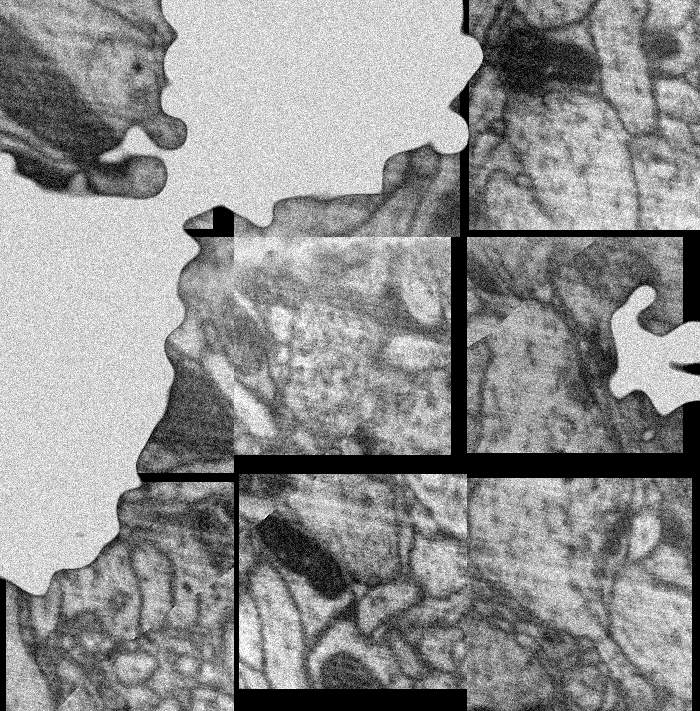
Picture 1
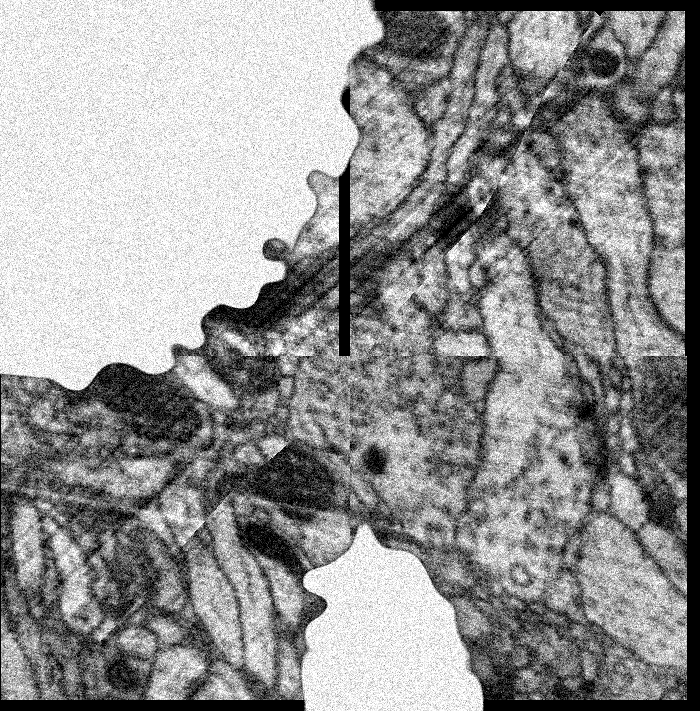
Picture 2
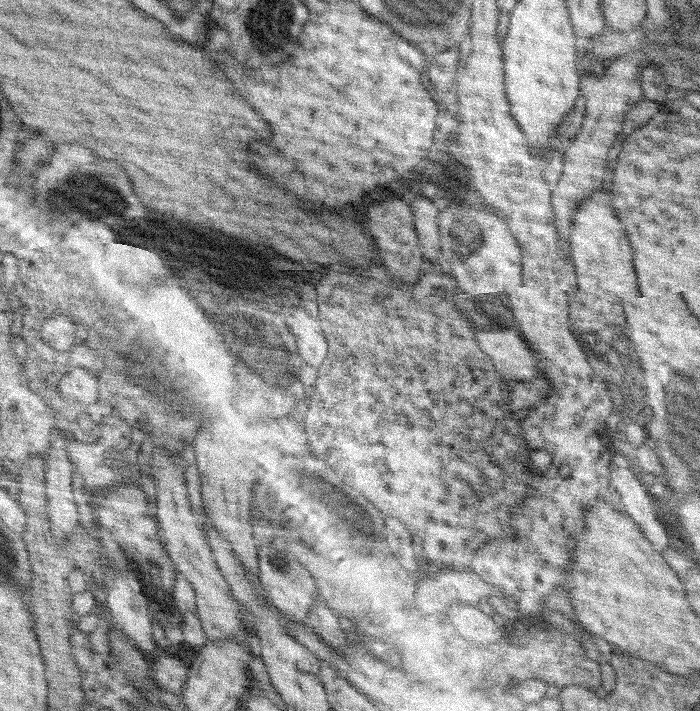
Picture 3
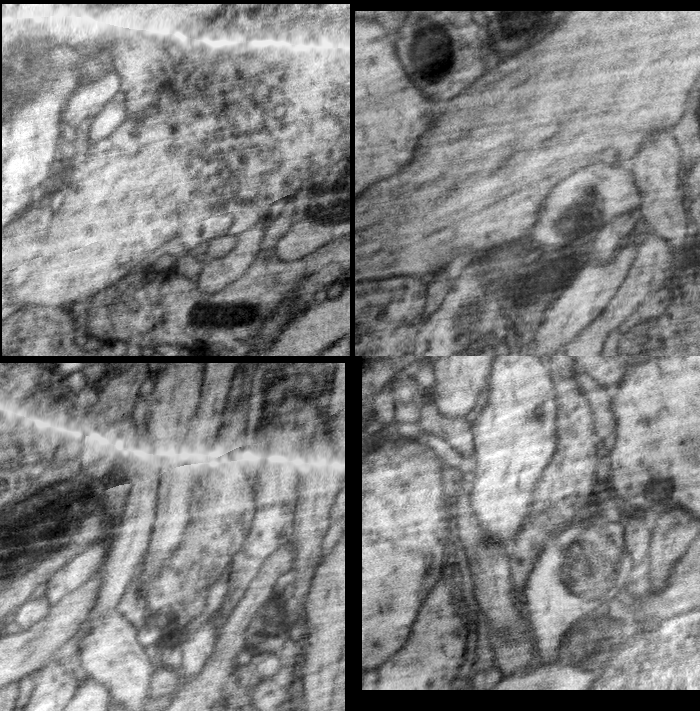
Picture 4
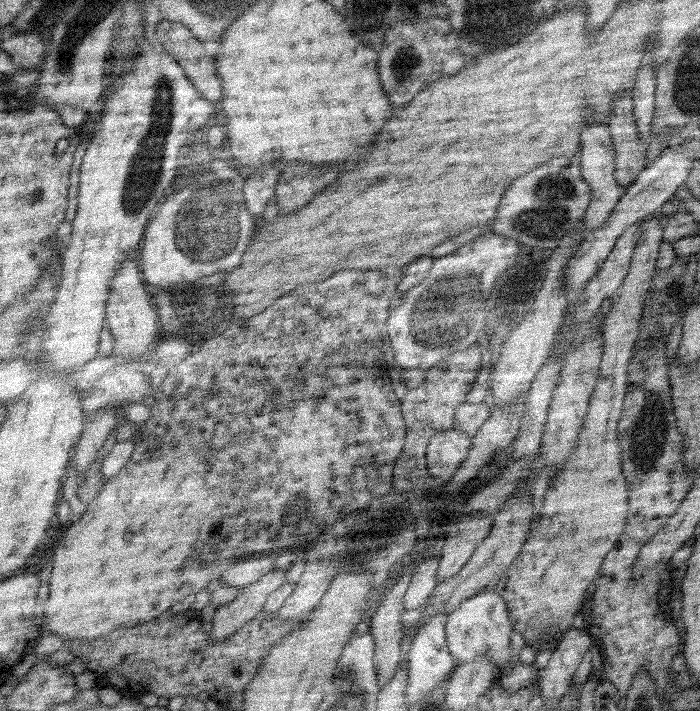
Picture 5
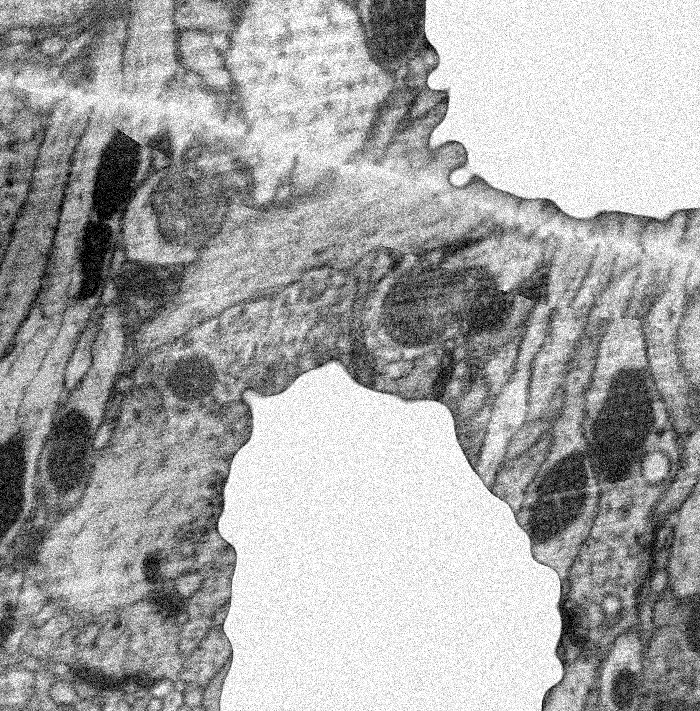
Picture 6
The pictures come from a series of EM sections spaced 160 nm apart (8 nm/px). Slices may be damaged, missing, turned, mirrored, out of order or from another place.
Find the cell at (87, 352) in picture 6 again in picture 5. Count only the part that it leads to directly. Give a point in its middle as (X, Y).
(119, 386)

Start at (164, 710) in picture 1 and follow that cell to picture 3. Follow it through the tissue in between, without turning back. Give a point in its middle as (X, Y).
(217, 678)

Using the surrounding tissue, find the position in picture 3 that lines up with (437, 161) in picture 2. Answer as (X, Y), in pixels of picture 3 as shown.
(438, 131)

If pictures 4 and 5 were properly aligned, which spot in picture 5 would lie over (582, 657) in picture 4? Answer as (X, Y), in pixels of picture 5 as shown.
(200, 326)

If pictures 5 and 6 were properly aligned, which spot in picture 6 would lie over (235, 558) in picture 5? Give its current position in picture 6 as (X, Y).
(211, 550)

